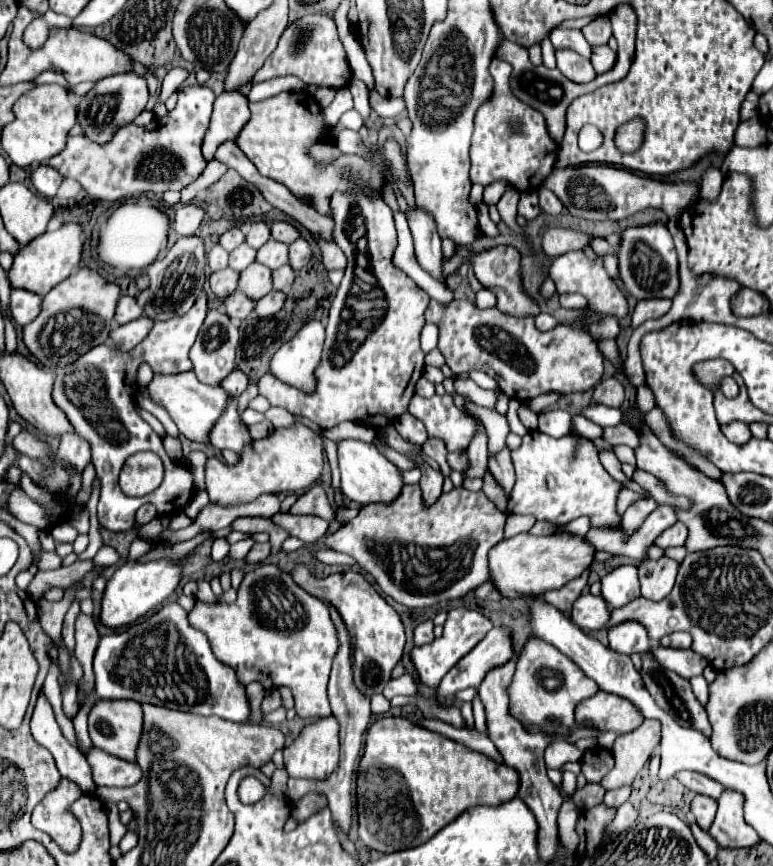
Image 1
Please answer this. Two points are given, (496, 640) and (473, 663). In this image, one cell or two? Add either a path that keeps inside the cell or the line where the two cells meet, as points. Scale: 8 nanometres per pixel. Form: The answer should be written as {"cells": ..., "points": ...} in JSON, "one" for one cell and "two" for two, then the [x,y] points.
{"cells":"one","points":[[482,658]]}

